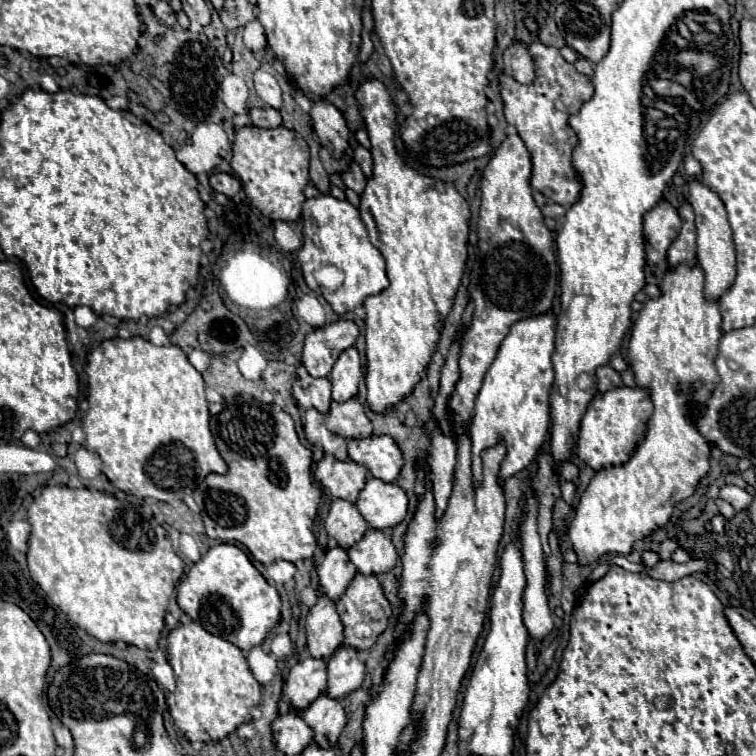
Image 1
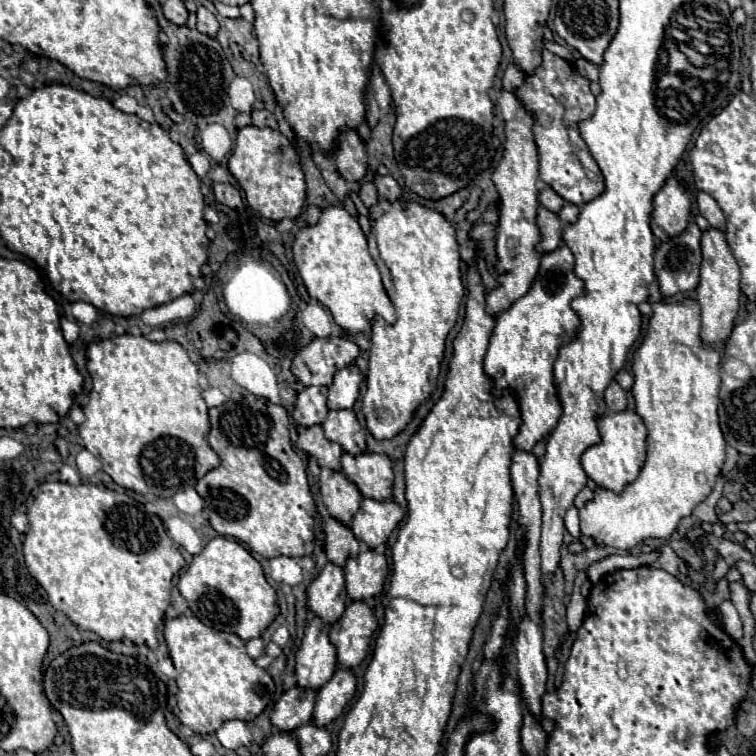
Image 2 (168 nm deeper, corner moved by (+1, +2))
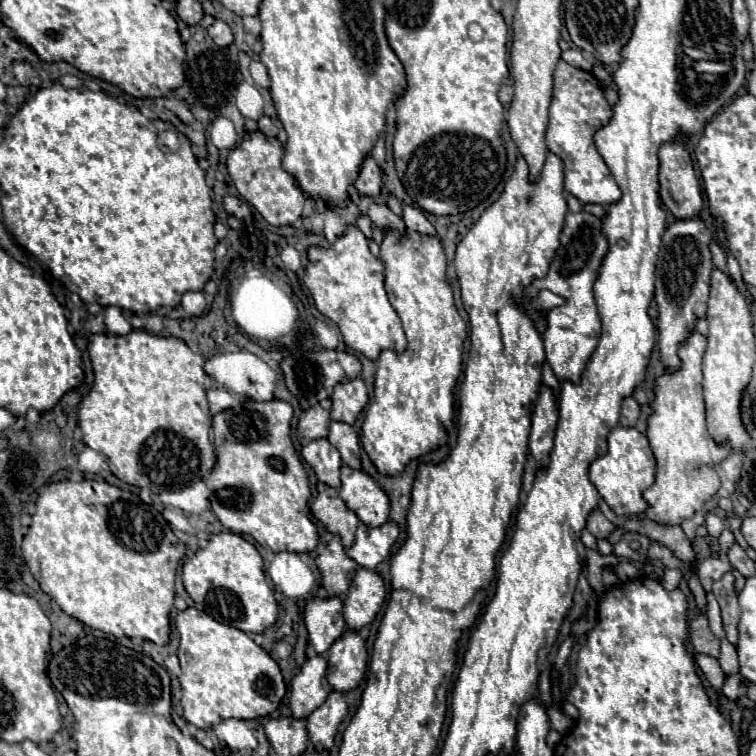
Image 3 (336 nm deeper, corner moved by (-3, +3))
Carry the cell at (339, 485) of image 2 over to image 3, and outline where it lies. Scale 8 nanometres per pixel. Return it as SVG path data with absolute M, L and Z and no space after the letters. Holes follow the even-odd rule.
M322 485L320 493L316 497L316 501L312 503L312 513L314 517L318 517L324 527L330 533L338 533L342 537L344 547L350 547L356 535L356 527L358 527L358 517L352 509L346 507L346 503L340 499L338 489Z

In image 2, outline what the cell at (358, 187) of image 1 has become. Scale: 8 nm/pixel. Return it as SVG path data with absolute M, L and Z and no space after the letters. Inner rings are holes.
M362 182L362 188L360 188L360 200L364 202L364 206L374 206L378 202L378 192L376 192L376 186L372 182Z

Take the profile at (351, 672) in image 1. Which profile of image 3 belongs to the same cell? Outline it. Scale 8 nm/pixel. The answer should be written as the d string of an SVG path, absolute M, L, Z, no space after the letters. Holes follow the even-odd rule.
M332 691L324 701L324 705L312 711L308 717L310 743L314 747L320 747L320 751L330 749L334 745L334 735L338 731L338 725L346 717L346 711L348 711L346 693Z

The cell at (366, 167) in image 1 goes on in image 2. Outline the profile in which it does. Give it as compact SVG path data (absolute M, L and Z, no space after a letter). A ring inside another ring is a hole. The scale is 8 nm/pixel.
M376 176L374 184L378 188L378 196L384 200L400 200L402 198L402 188L392 176Z

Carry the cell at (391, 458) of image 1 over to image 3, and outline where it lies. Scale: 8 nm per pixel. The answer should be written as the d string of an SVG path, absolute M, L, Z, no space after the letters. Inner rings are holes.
M342 465L340 497L362 523L380 525L388 521L390 497L364 469Z

